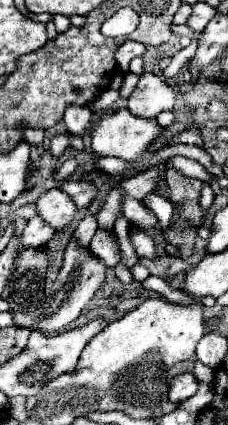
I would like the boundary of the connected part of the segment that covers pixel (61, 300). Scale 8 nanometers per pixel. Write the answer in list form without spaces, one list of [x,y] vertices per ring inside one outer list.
[[[72,236],[66,252],[64,252],[64,264],[60,268],[58,278],[46,290],[41,309],[35,309],[26,314],[26,312],[16,312],[16,326],[24,326],[24,328],[38,328],[42,332],[58,332],[62,328],[66,328],[72,320],[76,320],[80,316],[80,312],[84,310],[84,306],[90,302],[90,298],[96,294],[96,290],[104,284],[106,280],[106,264],[104,260],[100,260],[98,256],[94,256],[90,252],[90,248],[82,248],[78,246],[76,238]]]

